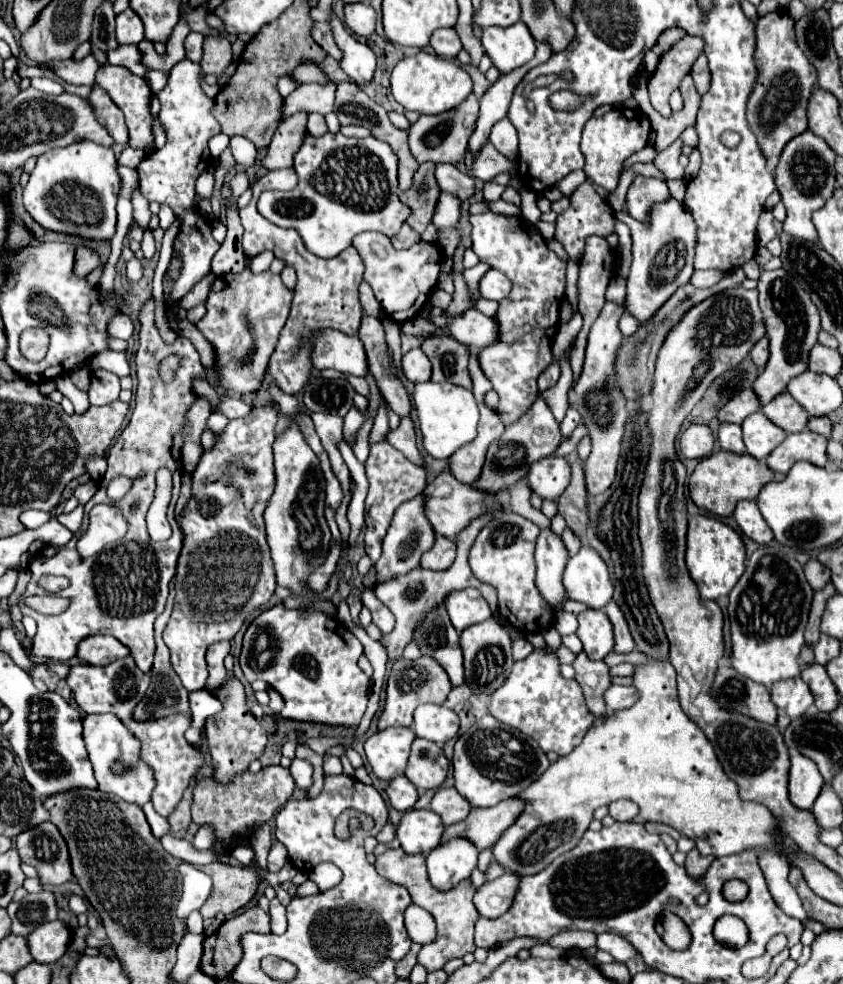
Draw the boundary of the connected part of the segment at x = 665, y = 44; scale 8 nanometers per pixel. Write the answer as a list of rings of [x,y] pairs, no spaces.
[[[678,27],[667,29],[660,35],[655,45],[656,54],[661,57],[665,54],[676,42],[686,35],[685,31]]]

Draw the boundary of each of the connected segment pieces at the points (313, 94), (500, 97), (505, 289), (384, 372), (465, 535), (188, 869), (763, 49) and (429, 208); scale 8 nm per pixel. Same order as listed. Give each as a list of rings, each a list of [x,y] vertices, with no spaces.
[[[328,81],[326,85],[320,83],[308,83],[308,85],[298,85],[282,105],[282,119],[292,117],[294,113],[320,113],[326,115],[332,111],[334,105],[334,93],[336,93],[336,83]]]
[[[540,41],[538,47],[536,47],[534,59],[530,59],[526,65],[522,65],[518,69],[512,69],[510,73],[500,75],[500,79],[496,83],[492,83],[486,89],[486,93],[480,97],[480,117],[478,117],[478,123],[476,123],[476,131],[472,133],[470,143],[468,143],[468,151],[470,151],[472,159],[478,155],[478,149],[482,149],[482,145],[488,141],[490,129],[494,127],[494,123],[498,123],[502,117],[506,117],[506,111],[510,107],[510,99],[512,99],[516,85],[522,81],[522,77],[532,67],[544,63],[550,55],[552,55],[550,45]]]
[[[490,269],[480,281],[480,293],[484,299],[502,301],[510,293],[510,289],[512,289],[510,279],[506,275],[502,275],[500,271],[494,271],[494,269]]]
[[[370,315],[362,317],[362,325],[358,329],[358,337],[364,343],[366,357],[368,357],[368,369],[382,393],[382,397],[388,401],[392,411],[396,415],[410,415],[410,399],[400,383],[400,379],[394,373],[394,367],[390,363],[390,353],[384,341],[384,329],[382,321]]]
[[[478,517],[474,519],[462,533],[458,539],[458,557],[456,561],[450,565],[450,569],[444,571],[430,571],[430,569],[412,569],[410,573],[402,575],[402,577],[392,577],[390,581],[382,581],[378,585],[374,585],[374,595],[394,613],[396,617],[396,625],[390,633],[382,635],[380,643],[386,647],[388,651],[388,659],[400,659],[402,651],[408,643],[412,643],[414,639],[414,629],[418,629],[418,625],[426,619],[426,613],[432,613],[434,609],[438,609],[438,605],[444,601],[446,593],[454,591],[454,589],[464,589],[464,587],[474,587],[482,593],[482,597],[488,601],[494,617],[498,617],[498,605],[496,605],[496,589],[492,585],[486,585],[482,581],[478,581],[474,577],[474,573],[470,573],[470,565],[468,565],[468,553],[470,547],[478,535],[478,531],[490,521],[490,517]]]
[[[182,863],[180,865],[180,873],[184,877],[184,889],[182,889],[180,903],[176,907],[176,915],[180,919],[188,919],[188,915],[194,909],[200,909],[204,905],[206,897],[210,895],[212,881],[210,881],[208,875],[196,873],[196,869],[190,863]]]
[[[778,11],[766,13],[758,19],[756,33],[758,45],[754,57],[758,65],[758,83],[754,87],[754,93],[750,95],[746,117],[750,129],[758,137],[762,153],[768,159],[772,159],[778,157],[778,153],[782,153],[786,141],[794,139],[798,133],[804,133],[808,129],[806,111],[810,95],[814,91],[816,73],[814,65],[810,65],[808,57],[798,49],[792,19],[782,17]]]
[[[426,161],[414,173],[414,181],[412,181],[410,189],[406,189],[406,193],[400,193],[400,201],[412,209],[406,223],[414,231],[424,233],[424,229],[428,227],[428,223],[432,219],[438,195],[440,195],[440,189],[438,189],[438,183],[434,177],[434,163]]]

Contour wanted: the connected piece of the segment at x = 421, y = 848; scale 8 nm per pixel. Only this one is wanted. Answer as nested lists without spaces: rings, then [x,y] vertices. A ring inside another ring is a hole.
[[[412,809],[412,811],[406,811],[402,821],[398,823],[396,839],[400,841],[400,847],[406,853],[428,855],[440,843],[442,831],[444,831],[444,825],[434,811]]]

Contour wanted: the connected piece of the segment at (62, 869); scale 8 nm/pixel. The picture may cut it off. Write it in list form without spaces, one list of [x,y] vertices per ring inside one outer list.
[[[50,821],[28,829],[16,837],[16,849],[24,863],[38,871],[42,885],[62,885],[72,881],[72,865],[64,837]]]

